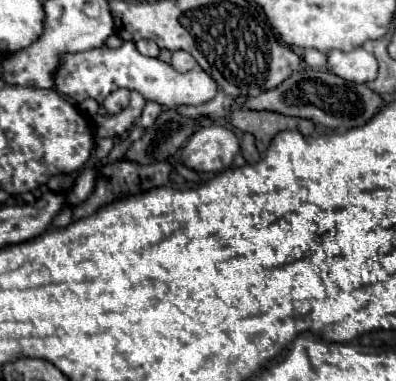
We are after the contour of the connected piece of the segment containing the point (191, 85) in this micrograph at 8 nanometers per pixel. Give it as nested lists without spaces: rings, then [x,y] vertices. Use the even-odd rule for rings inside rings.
[[[125,41],[119,49],[99,47],[75,55],[63,55],[63,63],[55,73],[55,89],[59,93],[63,91],[63,95],[67,95],[75,103],[81,103],[85,99],[103,103],[109,93],[121,87],[139,91],[147,101],[157,101],[165,107],[201,105],[213,99],[217,93],[217,81],[213,81],[213,77],[209,77],[209,73],[205,73],[203,69],[177,73],[171,65],[137,53],[135,43],[131,41]]]

